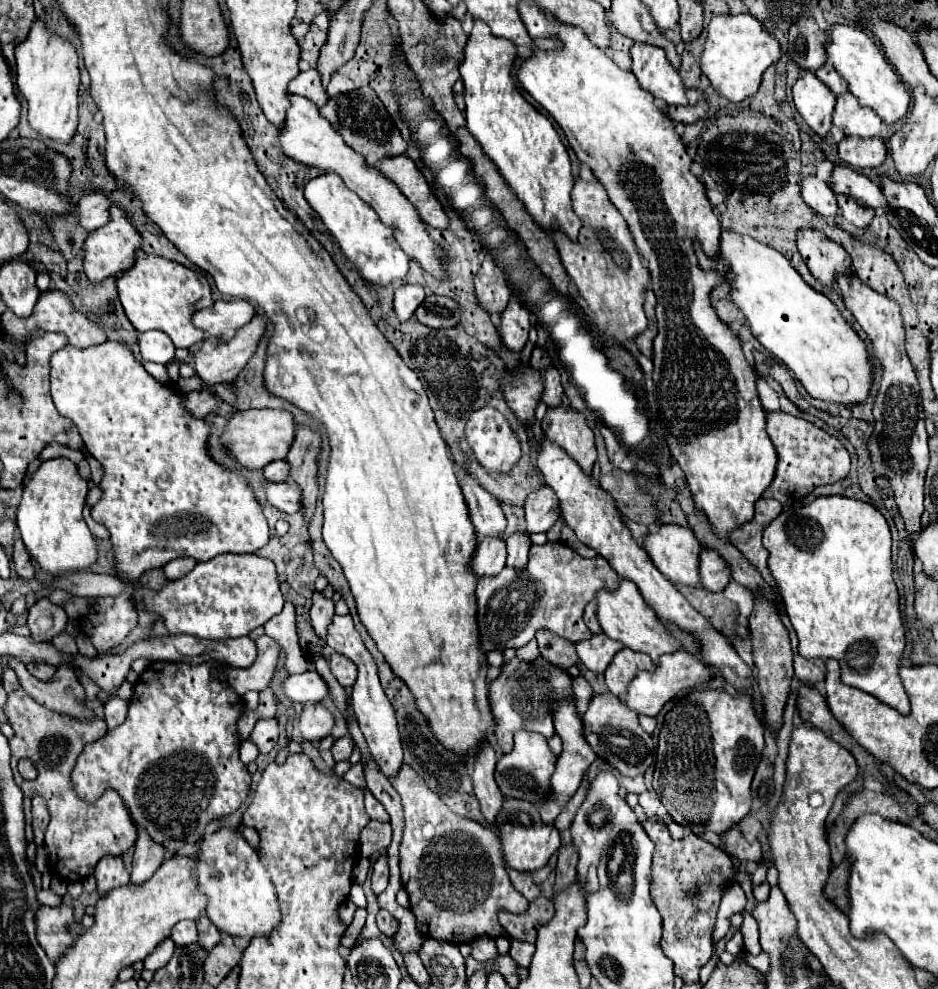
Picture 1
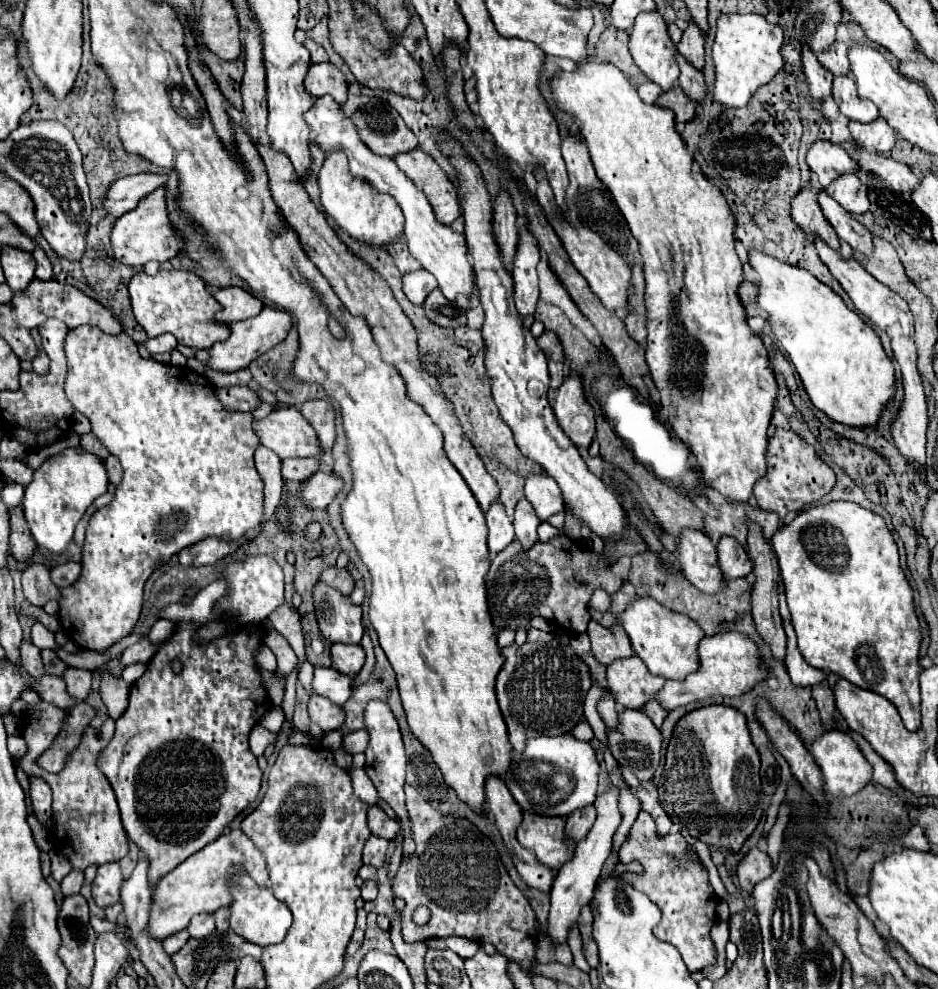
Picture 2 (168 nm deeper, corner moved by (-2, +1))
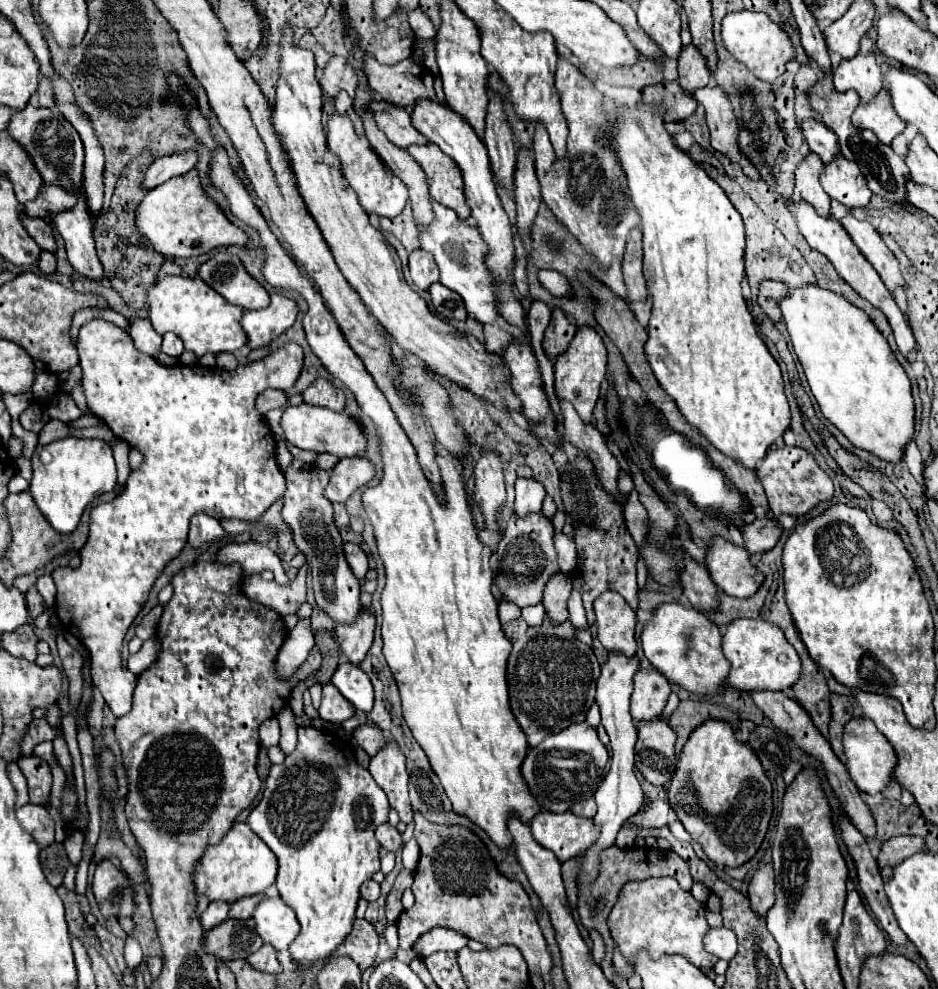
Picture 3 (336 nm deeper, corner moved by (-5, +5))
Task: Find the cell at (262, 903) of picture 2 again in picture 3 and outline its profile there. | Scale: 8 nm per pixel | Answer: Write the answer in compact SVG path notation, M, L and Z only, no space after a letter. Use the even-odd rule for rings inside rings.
M263 898L253 912L253 920L263 942L271 944L275 950L287 950L299 934L295 912L281 898Z

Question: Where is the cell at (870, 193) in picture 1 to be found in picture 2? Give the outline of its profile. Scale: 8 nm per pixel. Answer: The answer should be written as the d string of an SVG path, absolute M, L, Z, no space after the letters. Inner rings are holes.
M816 142L806 156L808 166L818 176L822 188L826 188L830 182L840 178L842 174L856 174L858 164L846 154L842 146L836 146L832 142Z

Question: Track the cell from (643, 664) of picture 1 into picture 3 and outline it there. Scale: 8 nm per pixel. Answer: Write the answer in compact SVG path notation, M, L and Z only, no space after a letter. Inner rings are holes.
M639 670L633 678L635 692L631 696L631 716L635 722L657 718L671 694L671 686L657 670Z

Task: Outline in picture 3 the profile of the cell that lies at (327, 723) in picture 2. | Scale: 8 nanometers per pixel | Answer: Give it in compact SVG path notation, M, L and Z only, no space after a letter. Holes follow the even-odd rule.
M325 684L323 686L323 700L321 700L319 716L325 722L341 724L347 718L351 718L353 714L355 714L355 708L351 706L351 702L347 702L347 698L343 698L343 694L339 694L339 690L333 684Z

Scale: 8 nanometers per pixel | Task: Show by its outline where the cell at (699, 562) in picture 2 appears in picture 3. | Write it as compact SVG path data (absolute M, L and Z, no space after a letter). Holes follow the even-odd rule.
M723 538L711 542L707 570L717 588L735 598L751 598L765 582L765 574L751 564L747 550Z

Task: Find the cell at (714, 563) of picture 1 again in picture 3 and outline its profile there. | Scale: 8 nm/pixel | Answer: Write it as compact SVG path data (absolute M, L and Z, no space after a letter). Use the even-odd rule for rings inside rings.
M759 516L751 524L743 528L743 538L745 538L745 548L749 554L757 552L769 552L781 536L781 526L773 516Z

